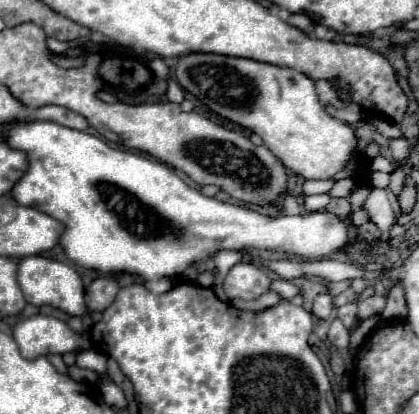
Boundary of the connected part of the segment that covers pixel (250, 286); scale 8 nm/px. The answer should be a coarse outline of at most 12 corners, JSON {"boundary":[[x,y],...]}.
{"boundary":[[237,263],[225,277],[227,299],[257,299],[271,277],[253,263]]}

